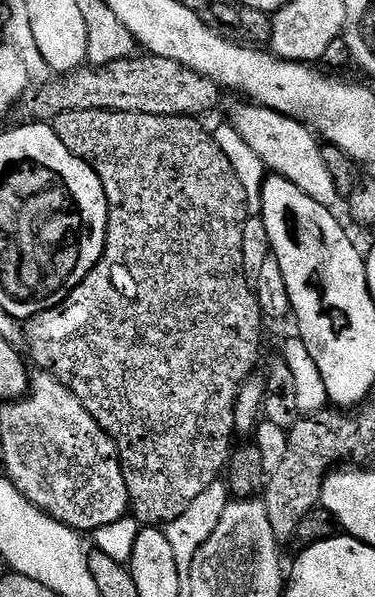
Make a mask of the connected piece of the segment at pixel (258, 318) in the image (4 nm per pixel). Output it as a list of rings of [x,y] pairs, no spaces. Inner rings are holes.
[[[69,111],[68,113],[60,113],[52,121],[56,137],[60,137],[60,141],[64,141],[64,145],[68,145],[68,149],[73,155],[83,159],[97,173],[104,185],[104,193],[108,201],[106,248],[102,254],[102,260],[90,270],[86,280],[66,298],[66,302],[61,307],[53,307],[44,313],[33,315],[29,319],[24,327],[24,343],[25,346],[30,346],[31,356],[29,355],[29,358],[32,360],[32,363],[32,358],[34,358],[35,364],[33,363],[33,366],[43,371],[49,371],[51,375],[55,375],[64,386],[79,398],[80,404],[84,405],[88,413],[96,419],[101,429],[104,429],[114,439],[115,445],[118,446],[123,475],[126,478],[127,491],[130,494],[129,510],[132,512],[133,518],[137,519],[139,524],[142,525],[165,525],[176,521],[176,517],[180,517],[180,513],[184,513],[184,509],[188,509],[188,505],[192,505],[192,501],[196,501],[196,497],[200,497],[200,493],[204,493],[204,489],[208,489],[208,485],[219,482],[221,475],[218,474],[221,471],[223,474],[227,470],[230,461],[230,452],[232,450],[230,438],[235,438],[236,435],[234,430],[234,406],[237,403],[238,394],[241,393],[242,384],[255,374],[254,366],[258,363],[258,350],[262,347],[262,323],[264,323],[264,316],[261,305],[258,303],[258,298],[244,274],[244,253],[240,249],[240,244],[244,241],[244,225],[248,218],[248,201],[244,193],[244,185],[240,185],[240,177],[236,177],[236,169],[232,169],[228,157],[224,157],[224,149],[220,149],[220,145],[216,145],[213,134],[209,130],[205,131],[198,123],[201,122],[189,115],[156,117],[148,113],[124,113],[123,111]]]

